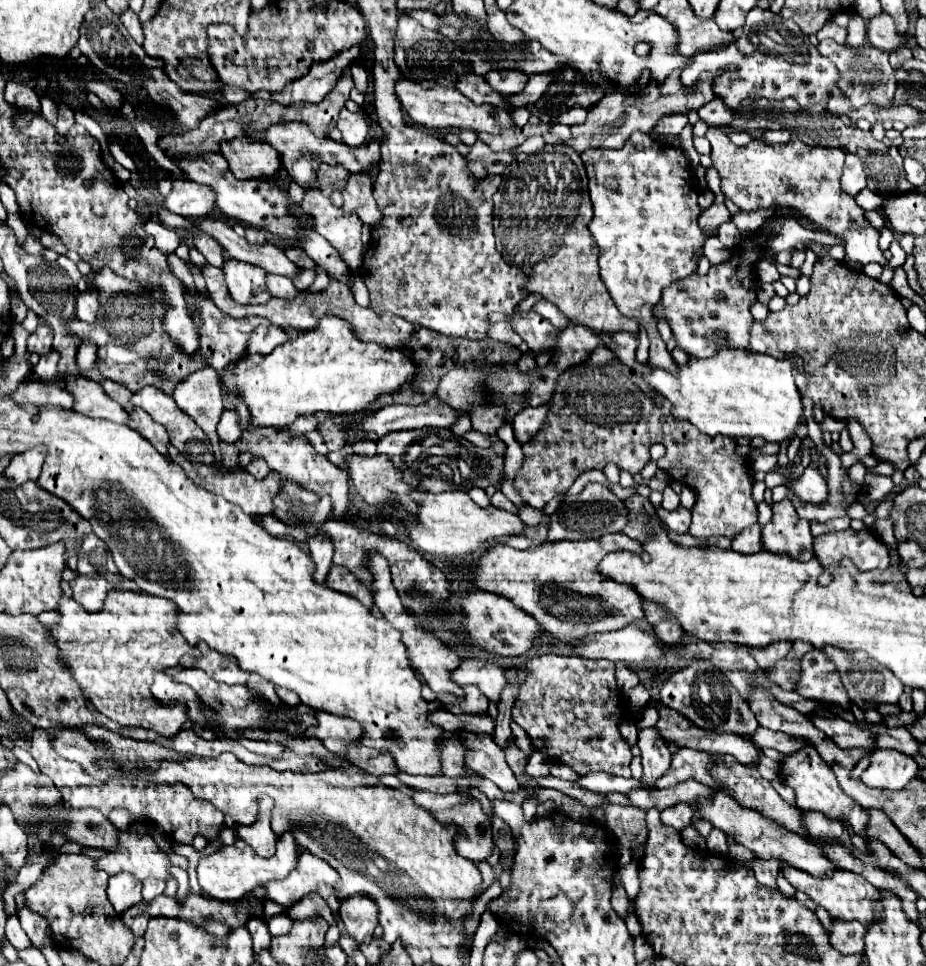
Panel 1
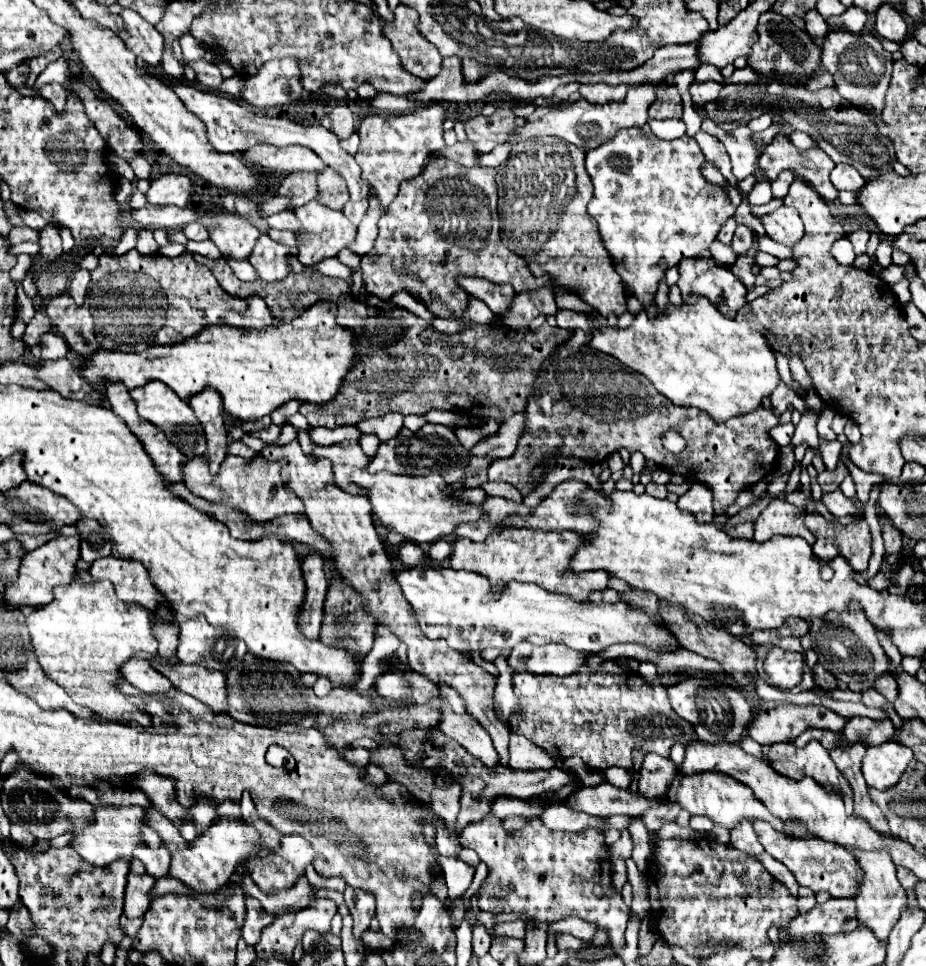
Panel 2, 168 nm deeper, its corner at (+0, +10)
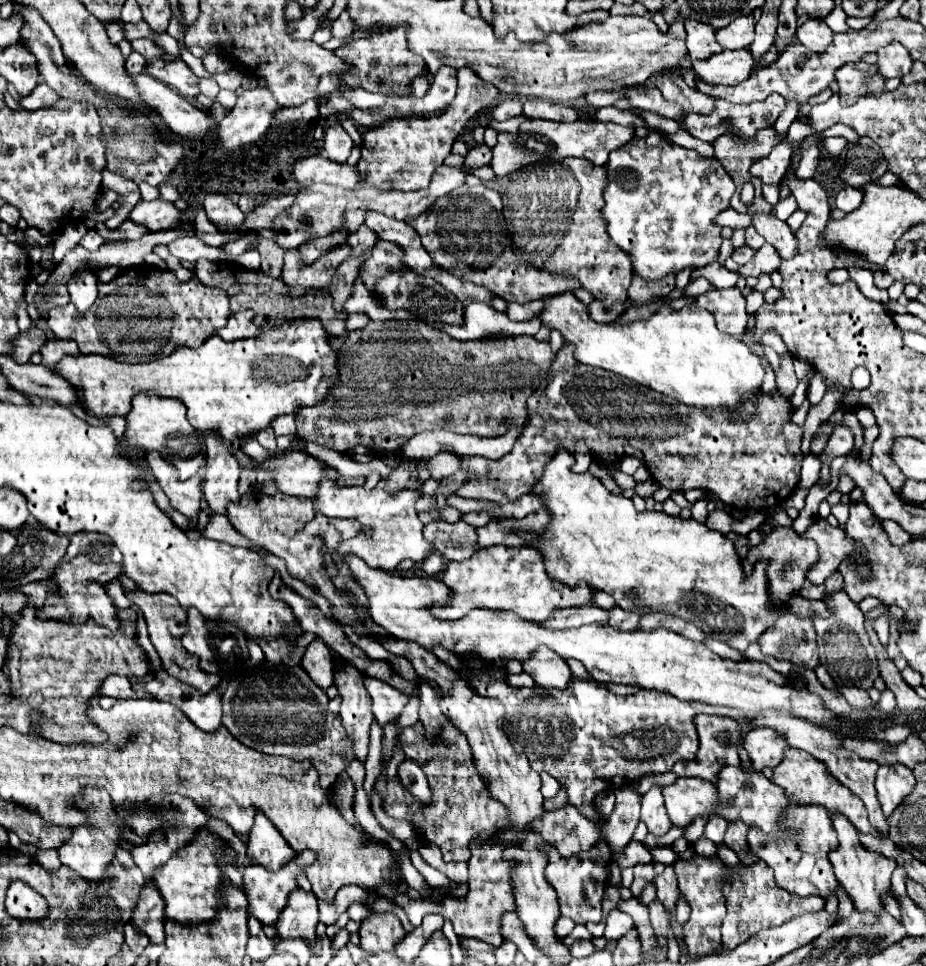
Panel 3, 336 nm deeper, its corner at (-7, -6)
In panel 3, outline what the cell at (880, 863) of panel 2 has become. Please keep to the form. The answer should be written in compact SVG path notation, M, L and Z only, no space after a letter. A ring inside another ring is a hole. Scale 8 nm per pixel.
M833 820L833 826L839 836L839 848L829 854L829 860L835 868L835 876L853 900L853 906L857 912L871 912L875 918L883 912L883 896L889 894L891 886L891 874L897 868L897 862L885 856L879 856L875 852L867 852L857 836L855 826L849 820Z

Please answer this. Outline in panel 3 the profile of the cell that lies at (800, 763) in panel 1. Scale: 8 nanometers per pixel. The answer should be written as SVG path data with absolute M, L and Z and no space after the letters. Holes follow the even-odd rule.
M789 748L783 756L783 764L779 764L775 770L773 770L773 778L771 778L775 784L779 784L781 788L785 788L787 796L791 796L791 800L795 802L801 802L801 804L819 804L823 808L827 808L830 813L841 812L845 814L851 824L855 824L855 828L863 834L870 834L873 836L882 836L877 829L871 826L865 804L849 790L845 788L843 784L839 784L839 780L835 780L829 772L827 772L827 766L823 762L819 762L817 758L813 756L807 756L807 752L803 750L795 750L795 748Z

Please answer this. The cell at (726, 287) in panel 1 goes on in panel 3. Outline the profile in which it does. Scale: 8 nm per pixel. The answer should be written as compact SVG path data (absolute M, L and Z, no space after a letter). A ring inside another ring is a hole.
M737 286L725 290L715 288L705 294L699 294L695 304L699 308L709 310L715 316L717 328L721 332L727 332L731 336L743 336L747 326L747 310L745 298Z

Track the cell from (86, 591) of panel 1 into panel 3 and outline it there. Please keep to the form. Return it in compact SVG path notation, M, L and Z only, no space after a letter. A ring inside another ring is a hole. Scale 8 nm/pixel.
M141 588L135 590L125 590L125 596L143 612L147 614L145 622L147 622L147 630L149 630L149 638L159 654L159 658L163 656L163 668L167 670L169 676L181 680L183 684L195 686L199 688L199 692L209 692L213 686L217 686L221 682L221 676L217 674L207 674L197 666L197 658L193 654L189 654L183 644L181 638L187 632L187 614L183 608L179 608L179 602L173 596L167 594L149 594Z

